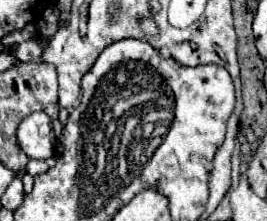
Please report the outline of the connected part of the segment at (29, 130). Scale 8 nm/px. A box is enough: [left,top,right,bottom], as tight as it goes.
[18,111,56,159]

